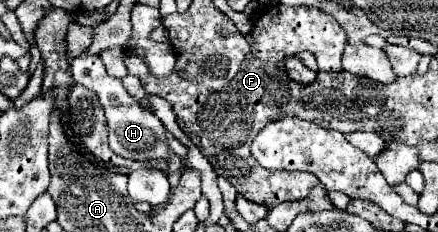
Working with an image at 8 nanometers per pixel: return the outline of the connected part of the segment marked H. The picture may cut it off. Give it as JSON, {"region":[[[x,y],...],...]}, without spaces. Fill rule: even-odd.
{"region":[[[81,54],[71,62],[71,72],[77,84],[83,84],[87,88],[93,88],[105,108],[107,116],[107,128],[109,128],[109,146],[115,154],[129,158],[129,160],[151,160],[151,158],[163,158],[167,160],[171,150],[165,140],[165,126],[153,112],[143,110],[131,94],[121,86],[121,80],[109,76],[105,72],[105,64],[97,54]]]}

